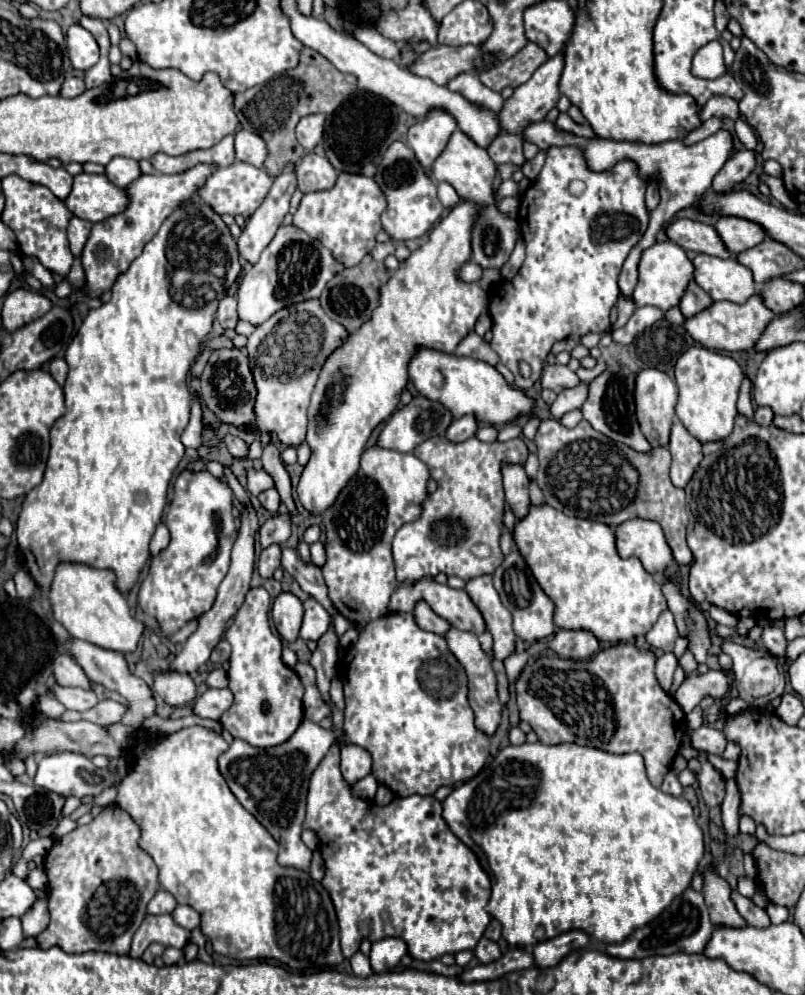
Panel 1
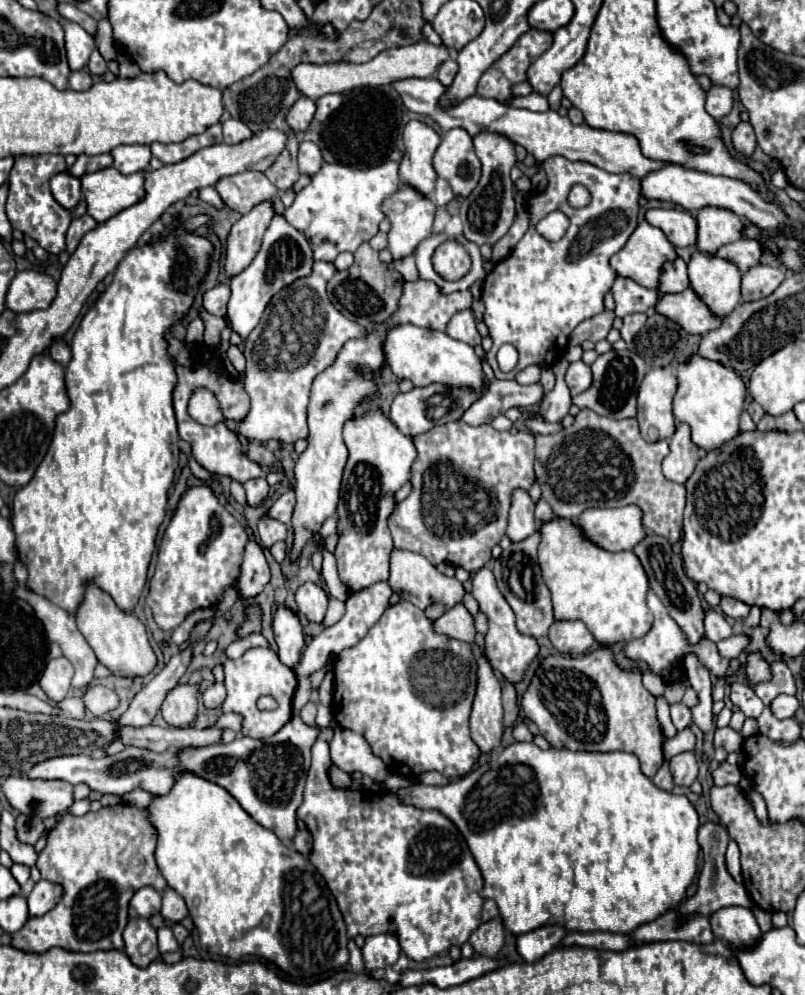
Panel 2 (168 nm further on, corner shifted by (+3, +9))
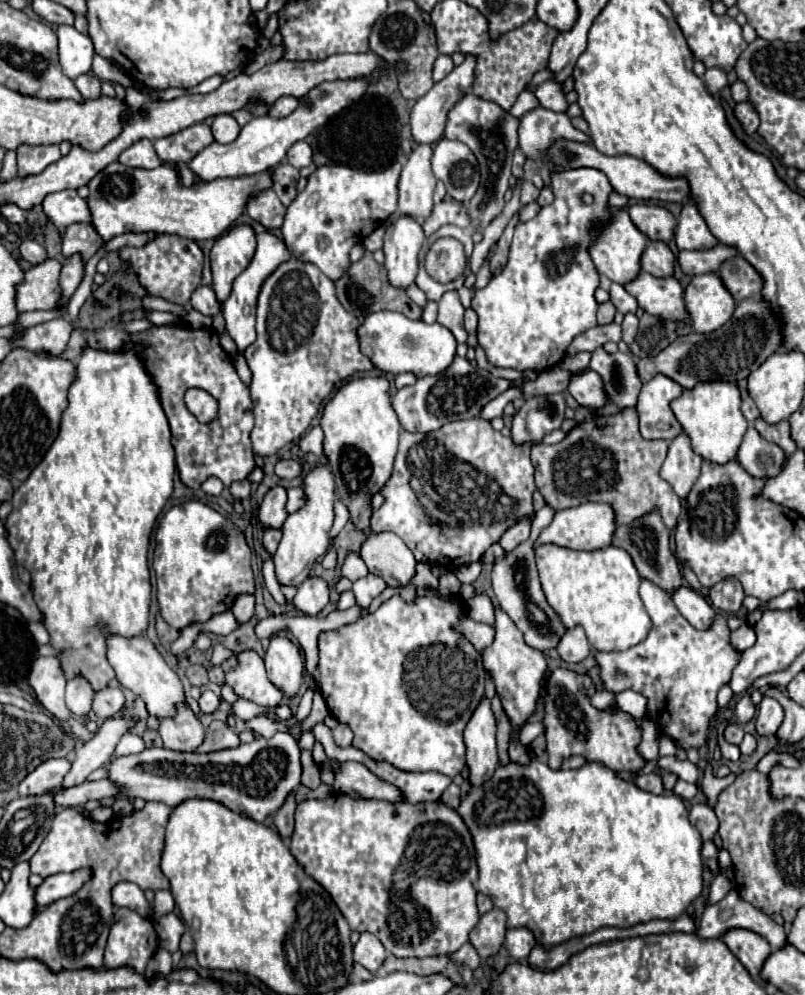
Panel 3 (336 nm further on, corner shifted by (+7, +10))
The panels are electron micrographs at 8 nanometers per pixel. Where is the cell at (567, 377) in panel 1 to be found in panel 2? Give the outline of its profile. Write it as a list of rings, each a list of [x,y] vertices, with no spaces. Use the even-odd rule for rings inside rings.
[[[573,362],[565,374],[565,380],[571,390],[571,396],[577,396],[585,392],[585,388],[589,388],[589,384],[593,382],[591,368],[585,362]]]

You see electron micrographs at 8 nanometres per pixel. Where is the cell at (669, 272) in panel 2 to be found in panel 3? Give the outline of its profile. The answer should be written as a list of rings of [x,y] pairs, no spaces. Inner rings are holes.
[[[651,241],[641,255],[641,269],[653,277],[673,277],[675,255],[665,243]]]

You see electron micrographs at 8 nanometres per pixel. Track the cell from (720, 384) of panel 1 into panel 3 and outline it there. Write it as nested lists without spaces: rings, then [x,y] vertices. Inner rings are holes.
[[[701,381],[693,389],[685,389],[683,395],[671,403],[671,409],[683,431],[691,437],[691,447],[697,455],[713,463],[727,463],[729,459],[735,459],[737,447],[747,429],[737,385],[727,381]]]

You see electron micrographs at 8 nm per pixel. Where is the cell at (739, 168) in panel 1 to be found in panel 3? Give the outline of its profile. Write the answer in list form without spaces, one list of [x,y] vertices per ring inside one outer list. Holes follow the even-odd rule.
[[[749,101],[739,103],[739,105],[735,107],[735,117],[737,117],[737,121],[741,123],[741,127],[743,127],[743,131],[745,131],[747,135],[753,135],[753,133],[757,131],[757,127],[759,127],[759,117],[757,117],[757,113],[753,111],[753,107],[751,107]]]

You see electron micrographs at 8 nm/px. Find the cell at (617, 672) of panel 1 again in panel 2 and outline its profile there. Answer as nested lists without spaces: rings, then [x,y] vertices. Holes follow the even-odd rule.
[[[607,646],[577,658],[565,654],[545,658],[523,696],[521,708],[525,716],[539,726],[541,736],[553,748],[569,748],[573,752],[631,752],[639,758],[641,772],[647,778],[653,778],[663,764],[663,732],[655,716],[655,696],[645,690],[637,670],[625,672],[617,668]]]

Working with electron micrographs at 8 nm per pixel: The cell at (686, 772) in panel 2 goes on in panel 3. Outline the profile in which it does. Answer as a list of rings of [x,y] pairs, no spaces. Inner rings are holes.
[[[677,755],[673,757],[659,757],[659,767],[675,777],[679,777],[681,781],[687,781],[687,783],[697,783],[697,767],[689,761],[689,759],[679,759]]]

